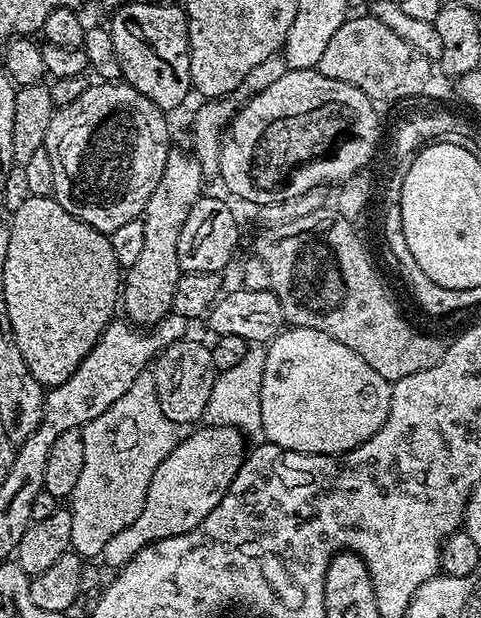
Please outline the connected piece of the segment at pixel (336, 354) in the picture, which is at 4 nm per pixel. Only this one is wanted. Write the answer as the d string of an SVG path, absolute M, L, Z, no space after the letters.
M287 327L269 341L265 349L264 382L260 386L261 435L267 441L284 450L296 450L304 454L328 454L339 456L372 438L384 418L388 418L391 381L380 378L356 350L348 350L344 342L320 334L320 330Z

